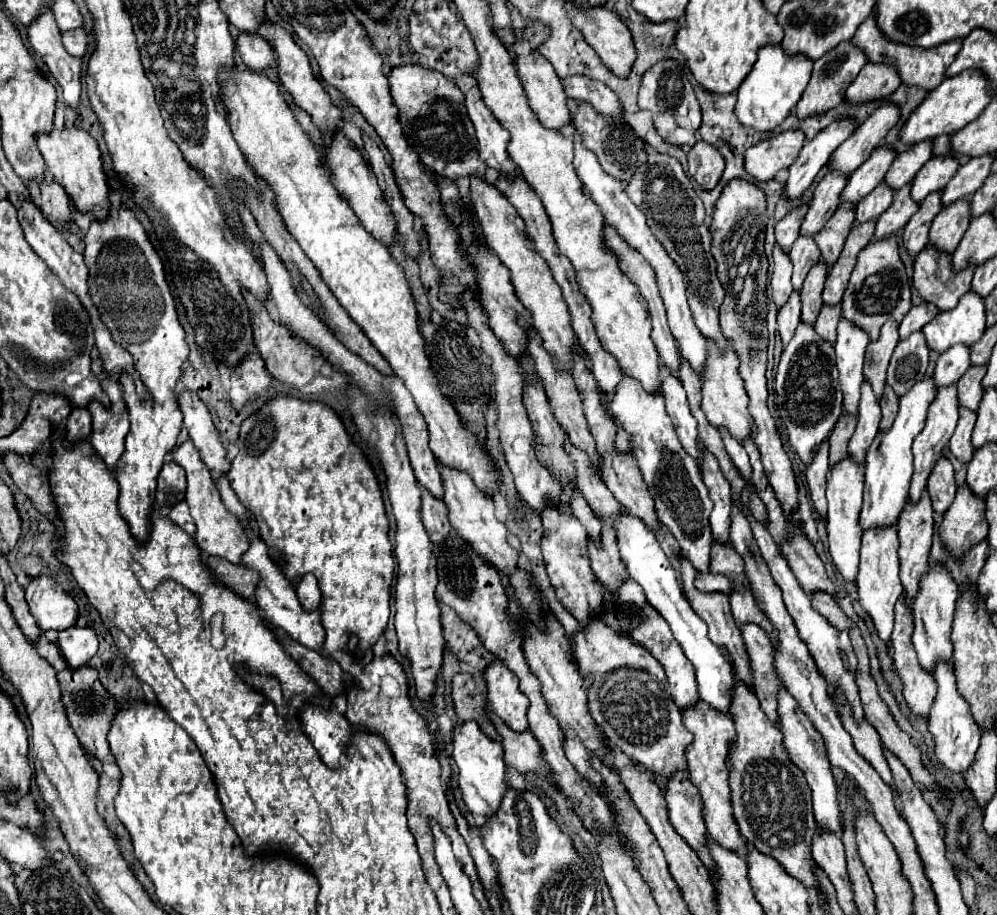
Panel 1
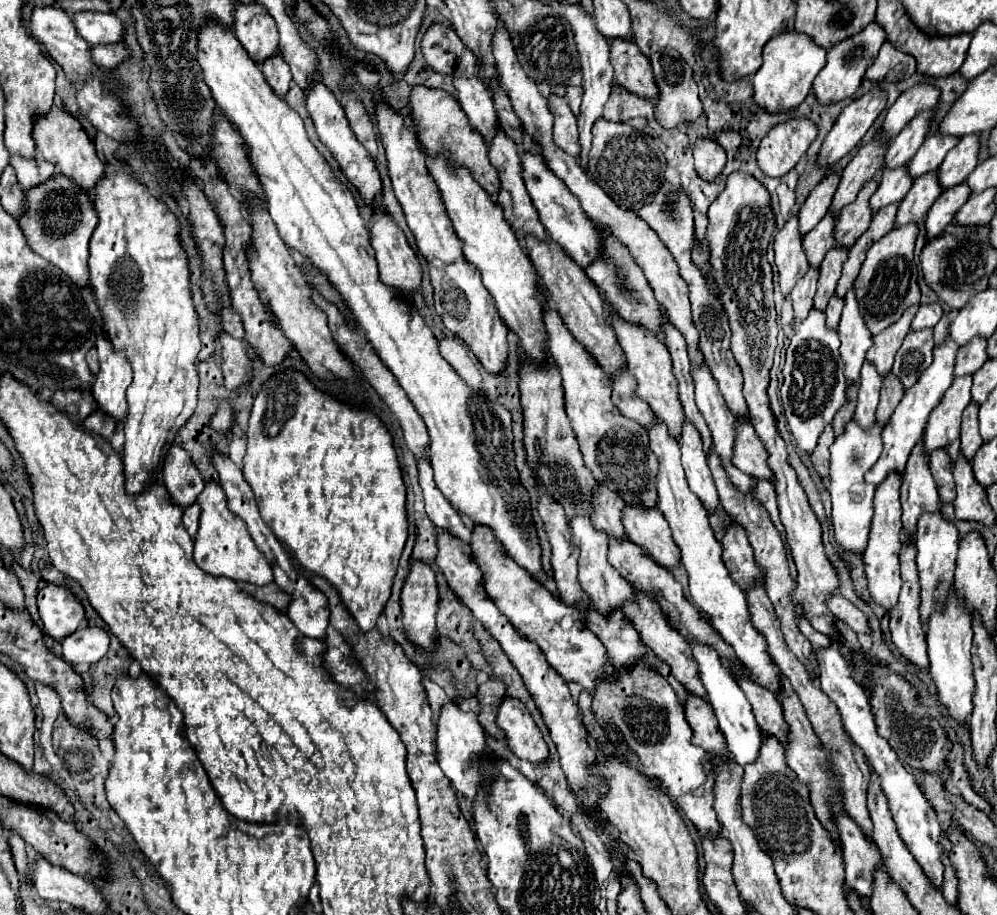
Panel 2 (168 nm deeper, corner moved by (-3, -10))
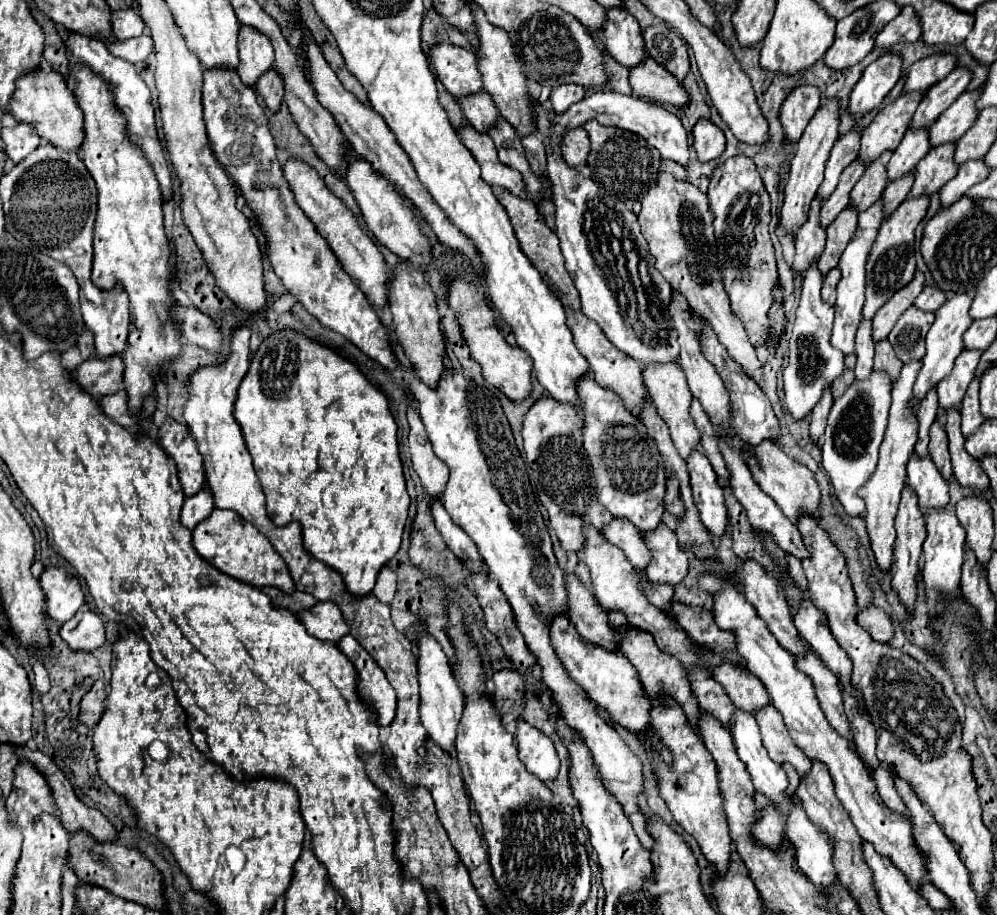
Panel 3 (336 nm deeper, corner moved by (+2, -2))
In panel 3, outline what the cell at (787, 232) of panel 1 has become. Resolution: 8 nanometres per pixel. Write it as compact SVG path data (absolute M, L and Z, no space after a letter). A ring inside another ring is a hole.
M851 130L851 132L843 134L835 142L835 146L833 146L833 150L829 154L829 160L825 164L825 180L819 186L819 190L817 190L817 198L819 200L827 200L831 196L831 192L835 190L835 186L839 182L839 176L841 176L843 168L853 162L853 156L857 156L859 136L861 136L859 132Z

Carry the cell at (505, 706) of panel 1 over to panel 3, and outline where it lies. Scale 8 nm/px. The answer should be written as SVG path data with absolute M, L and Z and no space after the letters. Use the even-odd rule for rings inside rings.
M517 720L517 734L515 734L519 758L525 768L539 776L543 782L553 780L559 772L559 756L551 738L547 738L541 730L529 726L525 720Z

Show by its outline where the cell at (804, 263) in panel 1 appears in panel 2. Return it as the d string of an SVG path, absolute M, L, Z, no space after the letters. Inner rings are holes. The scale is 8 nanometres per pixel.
M828 212L824 216L824 220L818 222L818 226L810 234L804 236L804 250L806 250L808 262L812 266L820 266L826 252L836 244L836 240L834 240L834 224L836 224L836 216L832 212Z

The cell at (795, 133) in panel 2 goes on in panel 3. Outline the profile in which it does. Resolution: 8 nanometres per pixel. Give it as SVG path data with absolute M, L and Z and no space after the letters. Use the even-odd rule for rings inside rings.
M799 86L785 98L785 102L781 104L779 122L783 128L783 136L789 144L795 146L799 142L805 126L815 116L819 106L821 98L817 88L813 86Z

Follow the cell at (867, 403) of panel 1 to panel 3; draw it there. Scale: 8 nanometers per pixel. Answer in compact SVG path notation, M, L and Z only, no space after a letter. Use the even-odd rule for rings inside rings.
M861 320L861 328L859 328L857 340L855 340L855 356L857 356L855 378L867 380L869 374L873 372L875 356L875 342L871 338L871 322L869 320Z

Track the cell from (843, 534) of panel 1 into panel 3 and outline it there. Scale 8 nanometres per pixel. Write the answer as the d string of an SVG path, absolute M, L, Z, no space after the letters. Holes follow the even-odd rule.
M871 372L869 380L855 380L847 392L835 400L831 414L827 418L827 428L823 434L823 446L821 446L821 454L823 454L823 470L827 472L835 496L839 500L839 504L843 506L845 514L849 518L859 518L865 516L865 498L861 496L863 486L867 484L867 480L873 476L875 468L877 468L877 450L879 444L883 440L883 432L885 432L885 424L887 424L887 414L889 414L889 406L891 406L891 380L889 376L885 376L885 372Z

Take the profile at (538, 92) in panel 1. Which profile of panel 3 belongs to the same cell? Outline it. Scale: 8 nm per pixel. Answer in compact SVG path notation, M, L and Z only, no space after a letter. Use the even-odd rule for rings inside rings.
M583 126L577 128L567 128L563 142L561 142L561 154L563 160L569 166L579 166L587 162L587 154L589 154L589 136L585 132Z

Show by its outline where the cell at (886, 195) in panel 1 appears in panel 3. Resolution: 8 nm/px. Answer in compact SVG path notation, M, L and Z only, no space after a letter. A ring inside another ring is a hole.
M909 130L901 144L897 146L897 150L893 152L889 164L887 164L887 174L889 180L897 180L905 174L909 174L917 162L929 152L929 138L927 138L927 130Z

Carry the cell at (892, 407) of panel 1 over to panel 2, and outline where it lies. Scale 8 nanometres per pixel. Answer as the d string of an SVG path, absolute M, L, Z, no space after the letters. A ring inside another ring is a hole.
M888 372L884 378L884 384L882 384L882 390L880 390L880 404L876 410L878 420L886 422L892 416L892 412L896 410L896 406L900 404L902 396L904 396L902 382L892 372Z

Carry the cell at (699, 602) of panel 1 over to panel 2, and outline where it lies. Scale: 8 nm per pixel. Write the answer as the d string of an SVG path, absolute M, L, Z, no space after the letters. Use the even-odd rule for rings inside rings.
M740 666L738 672L744 674L744 678L738 680L738 684L744 690L748 702L752 704L752 712L762 734L774 736L782 742L782 732L786 732L786 724L782 724L782 704L778 704L778 698L770 690L756 684L744 666Z

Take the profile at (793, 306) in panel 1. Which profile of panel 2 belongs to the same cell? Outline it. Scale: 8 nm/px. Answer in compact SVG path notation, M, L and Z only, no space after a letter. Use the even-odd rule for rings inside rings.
M808 268L808 272L796 282L794 290L790 292L792 304L794 304L794 324L804 320L808 312L812 310L812 298L816 292L816 280L818 280L820 270L818 268Z

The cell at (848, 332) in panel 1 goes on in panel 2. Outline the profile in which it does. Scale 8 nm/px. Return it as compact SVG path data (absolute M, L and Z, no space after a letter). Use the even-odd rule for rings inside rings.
M850 288L844 296L844 310L838 326L840 336L840 356L846 366L844 374L848 384L860 380L860 368L864 364L866 352L872 346L872 334L864 324L864 318L858 310L858 300L854 288Z

